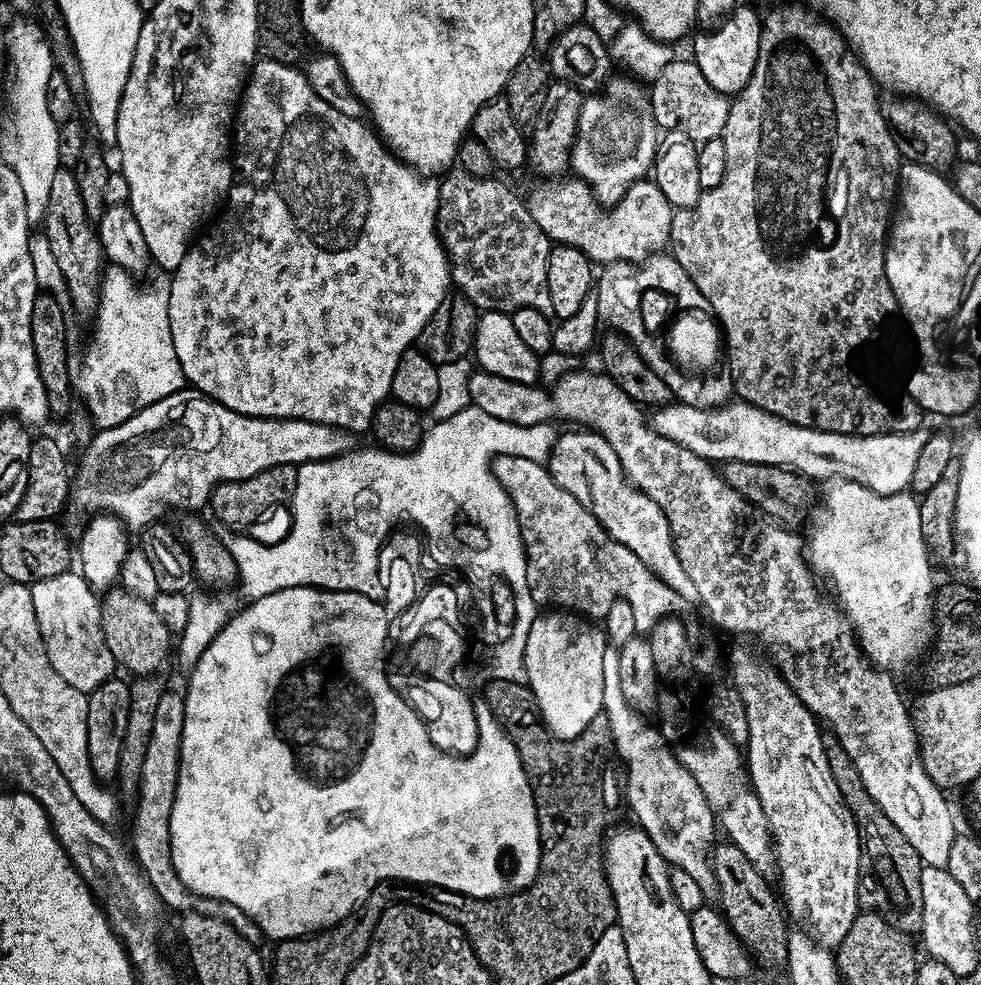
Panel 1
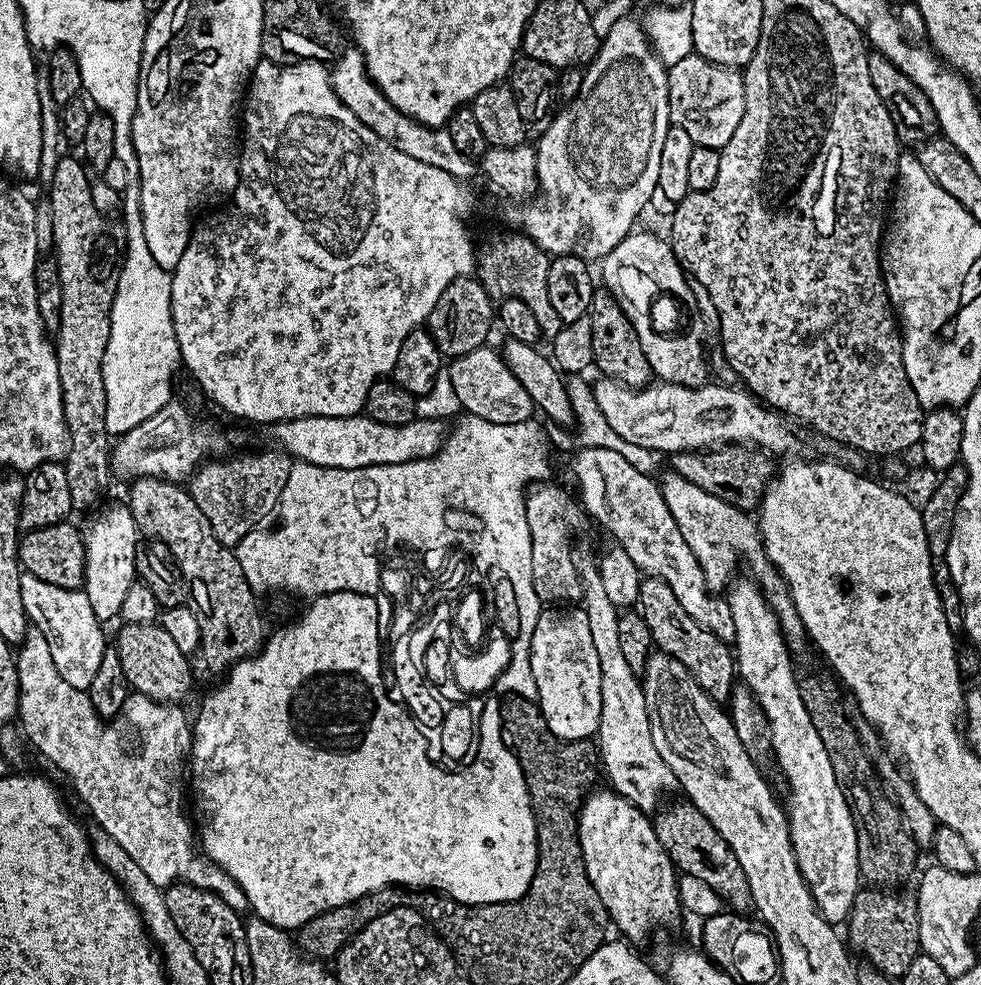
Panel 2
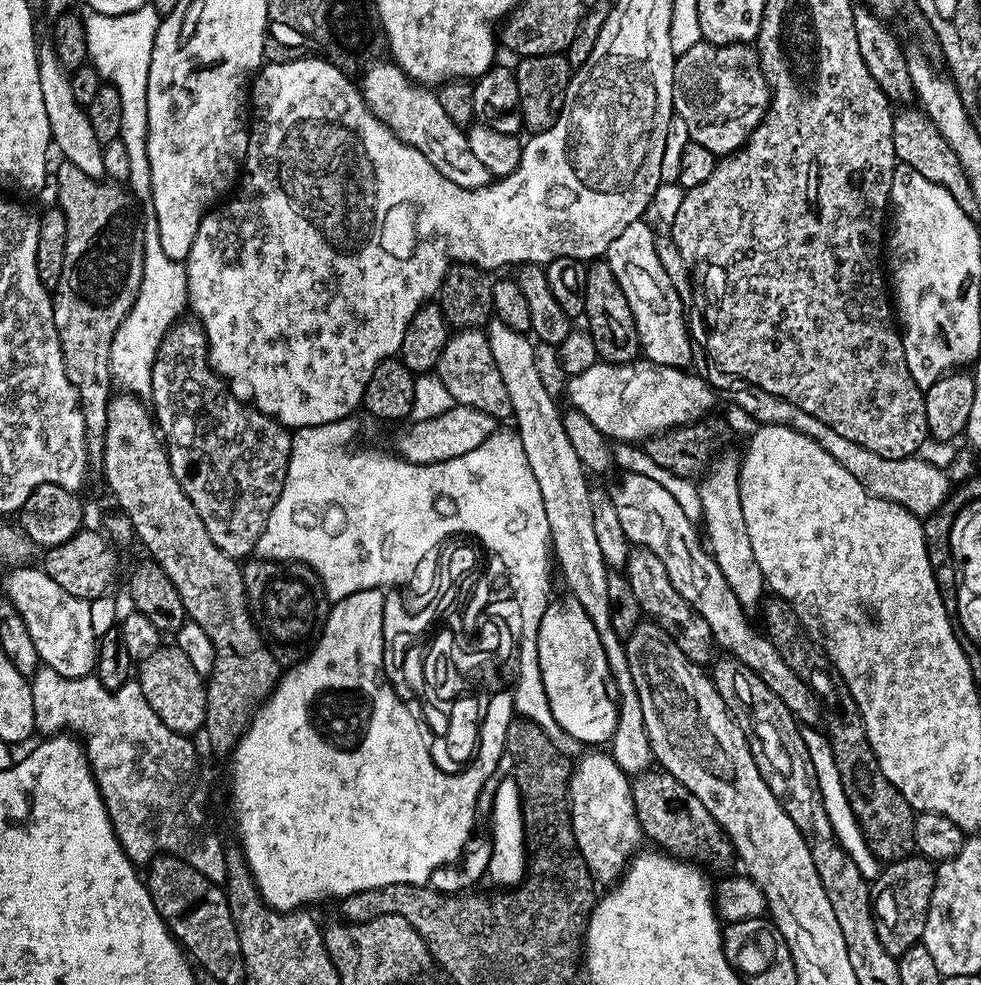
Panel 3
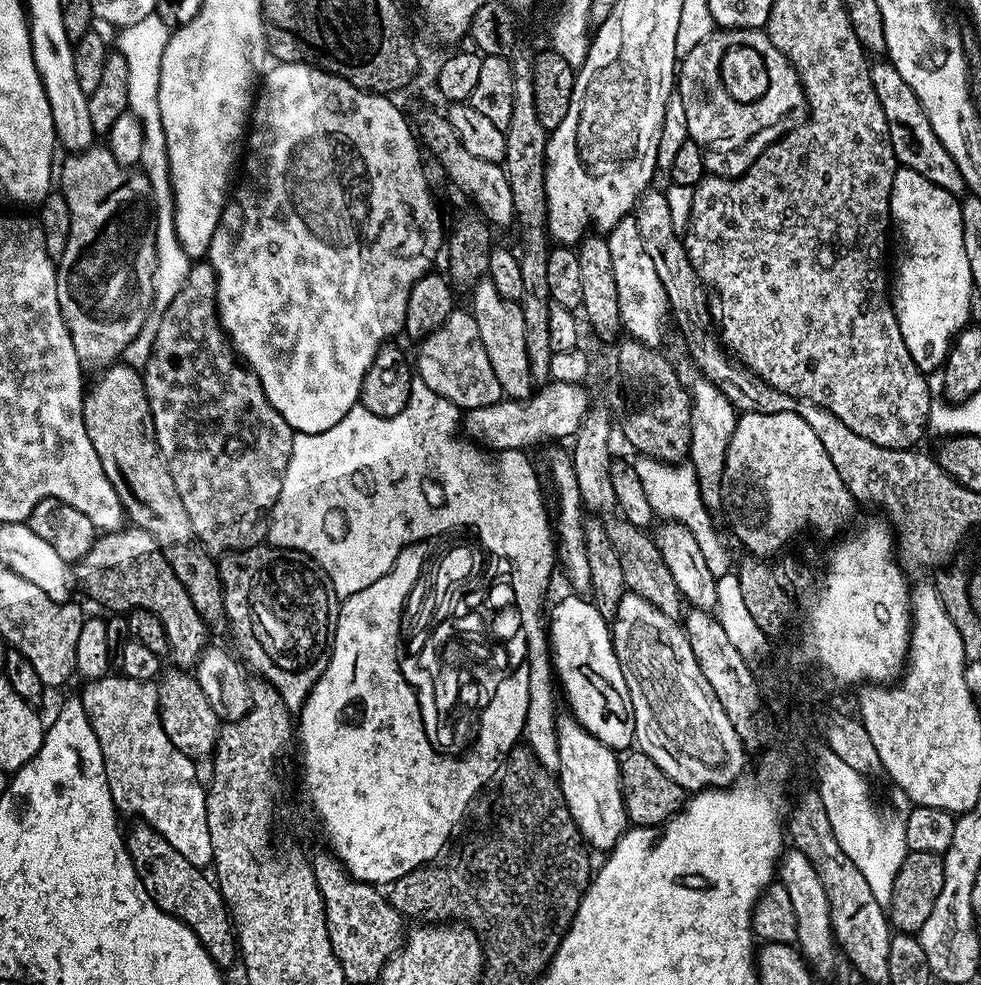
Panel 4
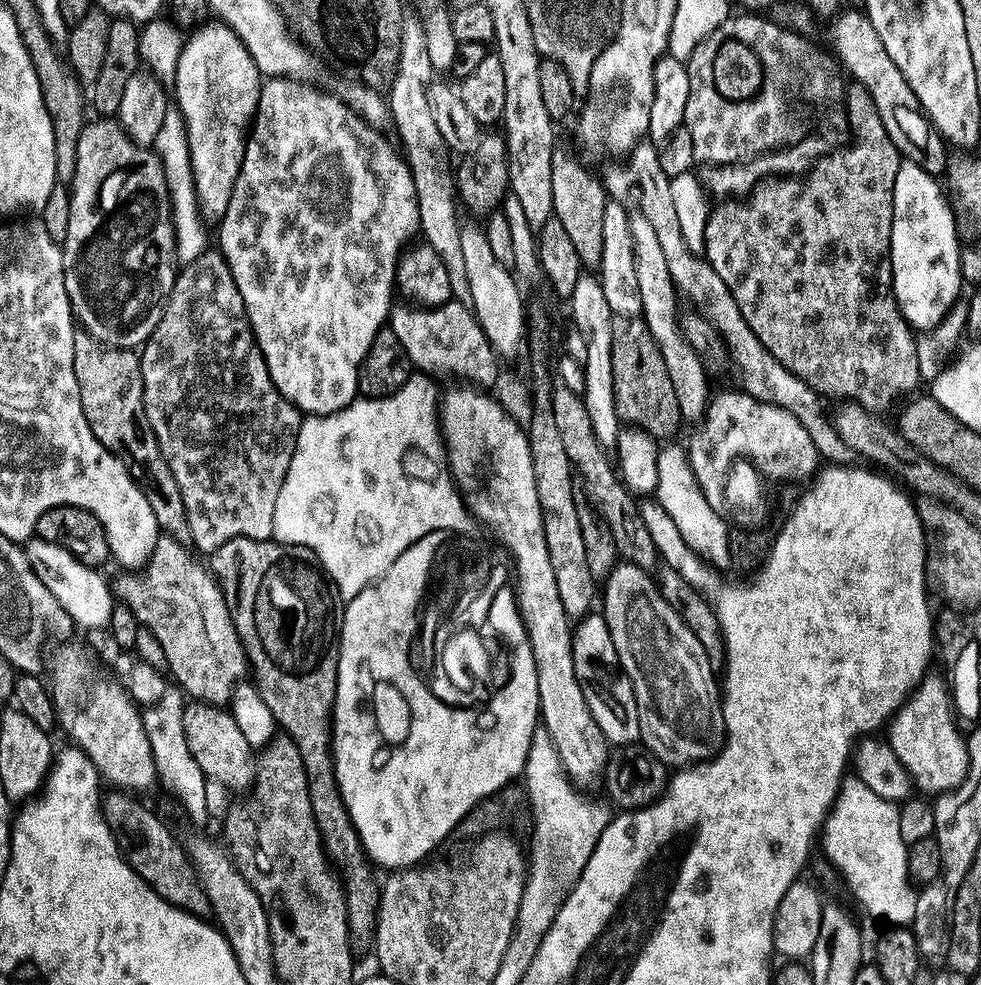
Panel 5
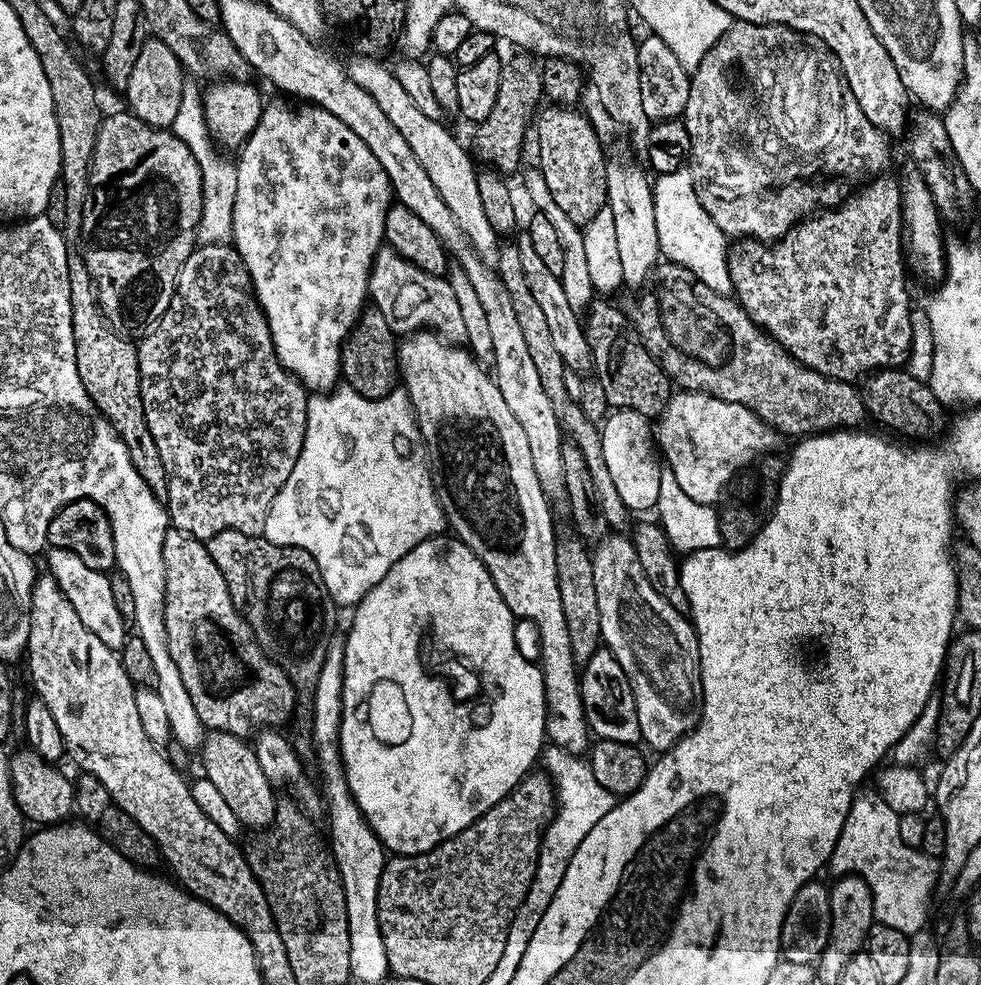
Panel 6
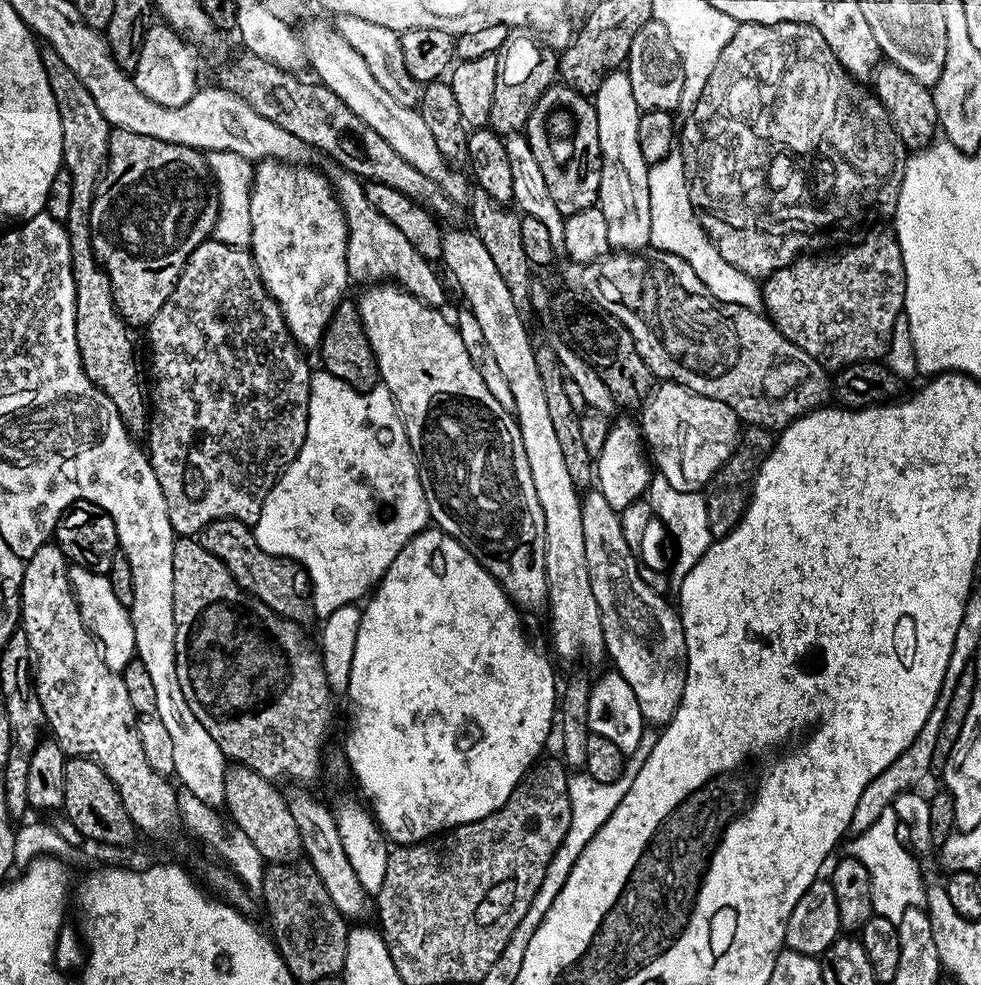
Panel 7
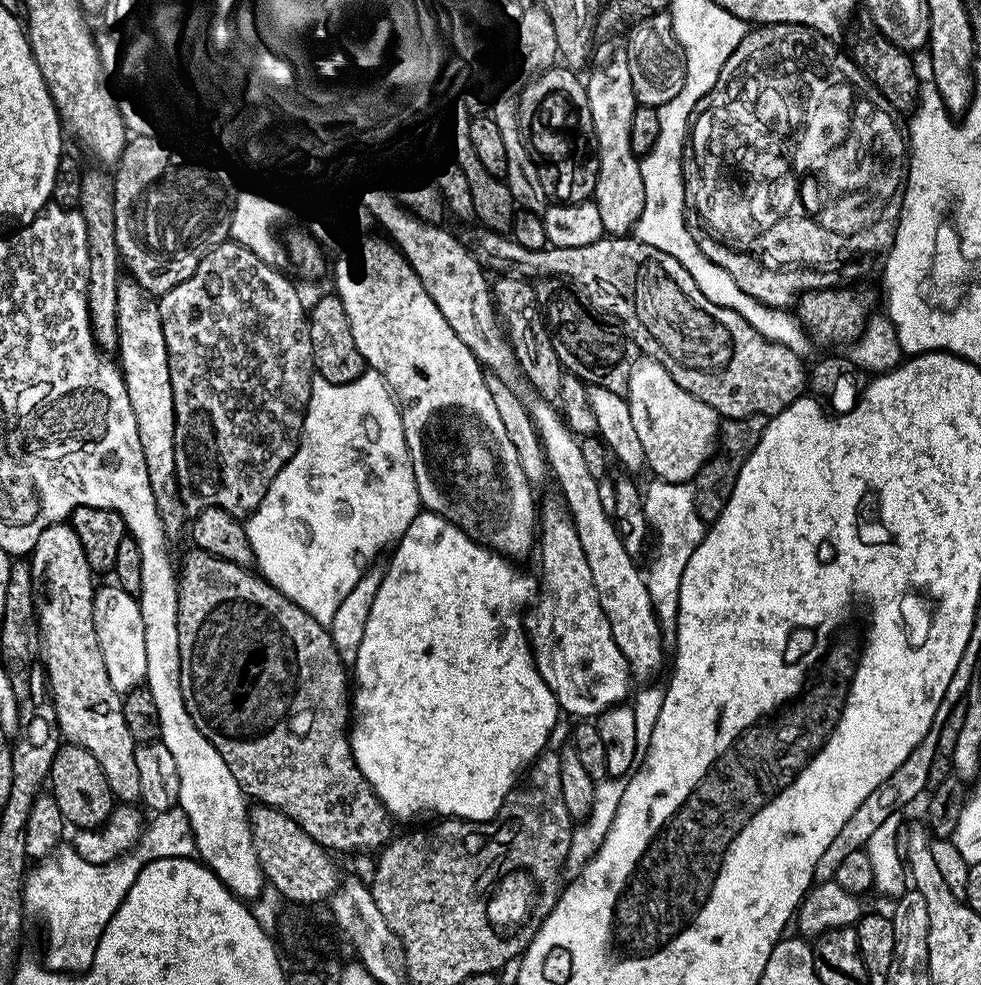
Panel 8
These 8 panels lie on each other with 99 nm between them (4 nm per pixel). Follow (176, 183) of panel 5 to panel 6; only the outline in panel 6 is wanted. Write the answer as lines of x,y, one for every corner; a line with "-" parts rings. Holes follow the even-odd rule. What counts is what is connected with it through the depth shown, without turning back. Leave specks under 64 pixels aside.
185,91
177,117
174,118
170,130
179,140
186,142
202,174
202,214
198,222
196,239
200,244
219,244
230,232
230,221
234,218
234,194
238,190
238,178
235,163
231,159
223,160
219,156
221,153
208,132
204,118
204,104
199,91

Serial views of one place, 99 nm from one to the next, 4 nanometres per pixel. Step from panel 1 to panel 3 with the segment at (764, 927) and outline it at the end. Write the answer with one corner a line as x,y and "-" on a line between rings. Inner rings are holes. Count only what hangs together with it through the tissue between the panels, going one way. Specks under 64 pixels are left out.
649,770
633,775
631,781
640,831
656,843
653,845
657,849
708,870
724,868
734,860
732,843
720,829
719,822
694,794
690,794
690,790
686,790
686,786
682,786
682,782
678,782
678,778
663,770

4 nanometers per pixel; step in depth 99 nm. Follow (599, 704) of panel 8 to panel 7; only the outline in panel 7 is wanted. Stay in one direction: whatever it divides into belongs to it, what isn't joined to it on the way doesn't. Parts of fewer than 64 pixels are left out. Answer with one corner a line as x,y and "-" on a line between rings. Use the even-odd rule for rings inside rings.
448,230
444,232
444,241
442,242
442,264
445,264
445,266
448,267
450,271
452,271
453,278
456,279
457,284
460,286
461,292
464,294
465,300
468,302
468,304
466,304
467,311
470,311
474,314
474,318
478,322
478,326
480,327
480,329
482,329
482,335
486,337
486,342
490,345
490,350
494,354
494,359
496,359
496,361
498,362
498,366
500,367
500,369
502,369
502,374
506,378
506,383
510,386
510,394
514,394
514,406
516,407
514,415
516,417
516,425
519,426
520,433
522,434
522,446
526,450
526,462
530,462
530,478
534,478
534,490
538,494
539,504
542,505
542,518
546,518
546,550
544,551
544,557
546,558
546,586
548,587
548,602
546,605
546,613
548,612
548,620
550,623
552,623
552,648
564,660
585,660
585,662
588,664
596,664
599,662
600,659
602,661
605,659
606,653
604,650
604,635
602,634
602,618
600,617
600,611
598,610
598,602
594,598
594,590
590,586
590,570
586,566
586,537
584,537
582,534
582,506
580,505
582,496
581,493
574,486
574,482
570,482
570,474
566,471
566,458
562,458
562,450
558,443
558,437
556,437
556,431
554,430
554,426
552,425
549,410
546,407
546,393
544,393
542,390
542,374
538,374
538,362
536,361
534,340
531,340
531,338
528,337
528,328
526,325
524,325
525,317
518,310
518,306
514,306
514,298
510,298
510,290
506,287
506,281
504,281
504,279
502,278
502,274
498,274
498,266
494,266
494,258
490,258
490,253
486,251
486,246
482,246
482,242
477,238
475,231
467,231
468,232
450,232
450,230

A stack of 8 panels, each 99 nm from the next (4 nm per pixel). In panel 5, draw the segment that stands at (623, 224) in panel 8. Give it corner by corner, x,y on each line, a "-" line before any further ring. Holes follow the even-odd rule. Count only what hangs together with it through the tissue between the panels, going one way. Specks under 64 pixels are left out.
639,214
629,219
632,245
634,246
634,266
638,274
638,290
640,291
640,311
642,319
662,350
662,358
666,362
666,370
670,382
674,386
674,394
678,398
680,415
685,421
703,421
710,403
708,392
708,372
700,361
700,356
688,345
686,337
680,333
680,324
676,321
676,300
678,293
672,286
670,270
666,270
666,257
662,255
662,245
654,234
650,222

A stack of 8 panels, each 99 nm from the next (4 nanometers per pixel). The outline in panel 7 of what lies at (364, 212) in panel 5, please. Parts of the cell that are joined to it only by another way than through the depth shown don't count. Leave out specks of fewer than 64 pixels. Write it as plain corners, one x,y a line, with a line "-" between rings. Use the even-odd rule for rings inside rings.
261,160
259,163
255,165
253,174
252,174
252,196
250,198
250,230
252,231
252,243
250,245
250,251
252,253
252,261
256,263
256,269
258,270
258,274
262,278
262,282
266,286
266,290
269,294
274,298
274,302
278,302
278,306
282,310
282,318
286,322
286,326
290,330
290,334
292,337
296,339
297,344
300,345
301,349
309,350
308,348
312,348
312,350
319,349
320,339
324,336
324,331
326,330
326,326
330,322
330,318
334,314
334,310
337,306
340,305
341,300
345,299
346,293
344,292
348,288
348,284
350,285
350,277
348,275
348,220
344,217
344,209
334,191
333,185
330,183
329,177
328,180
323,176
320,172
315,172
312,168
300,168
304,166
297,166
292,162
281,162
278,160

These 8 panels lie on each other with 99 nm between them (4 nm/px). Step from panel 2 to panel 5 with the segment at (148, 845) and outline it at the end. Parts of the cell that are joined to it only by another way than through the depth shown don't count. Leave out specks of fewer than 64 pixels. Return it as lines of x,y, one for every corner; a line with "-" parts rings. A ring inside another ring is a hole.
168,682
162,698
154,707
147,707
142,714
147,740
151,744
152,757
159,783
184,803
184,808
194,819
205,819
208,807
204,797
205,777
198,771
194,756
186,746
185,727
182,726
182,714
186,707
183,689
175,682

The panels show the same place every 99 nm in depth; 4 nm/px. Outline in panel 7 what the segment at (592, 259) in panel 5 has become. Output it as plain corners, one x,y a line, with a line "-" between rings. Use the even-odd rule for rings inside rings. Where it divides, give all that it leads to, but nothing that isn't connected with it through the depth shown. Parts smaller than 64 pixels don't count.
553,82
538,98
528,119
528,145
550,186
550,198
565,218
593,207
600,198
602,182
602,154
598,142
598,114
589,97

